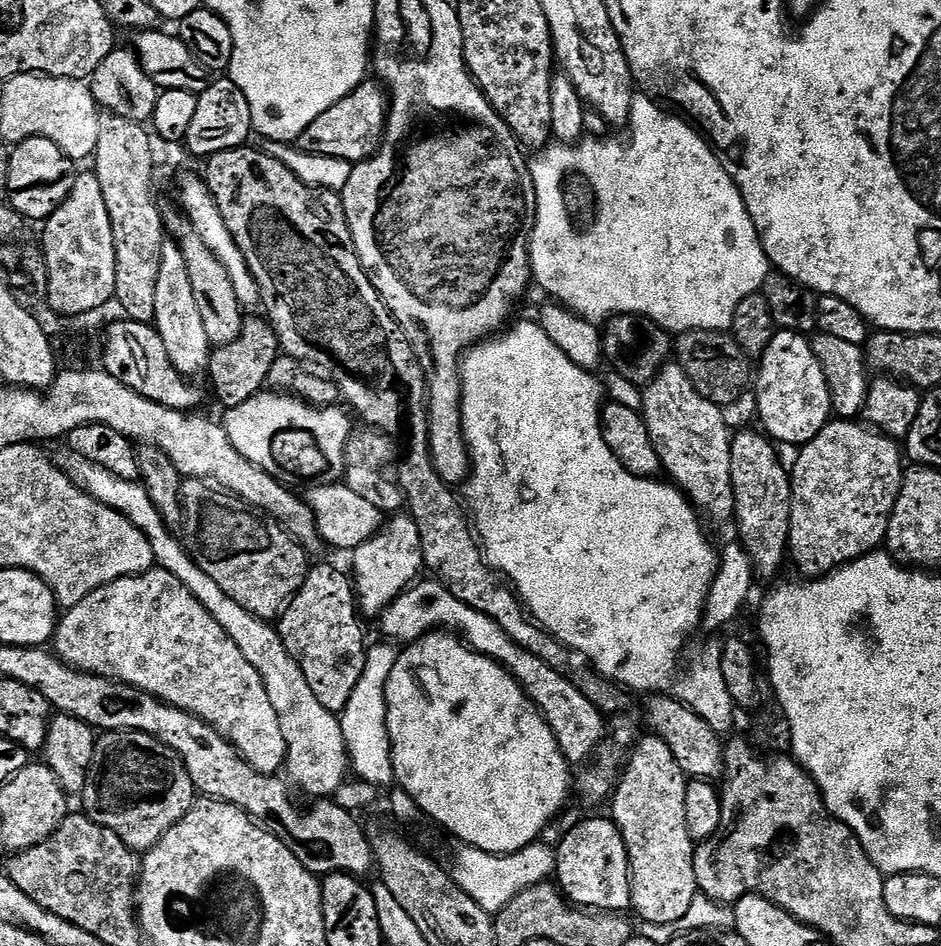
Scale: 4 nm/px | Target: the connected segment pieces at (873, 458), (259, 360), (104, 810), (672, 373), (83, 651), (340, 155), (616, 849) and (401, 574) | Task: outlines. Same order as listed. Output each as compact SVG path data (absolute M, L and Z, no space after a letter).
M848 418L833 419L814 439L799 449L800 457L790 468L791 530L788 554L805 579L819 579L875 551L886 539L889 518L897 502L897 494L906 469L902 448L891 436L883 435L863 423Z
M245 321L239 338L230 344L213 349L212 356L207 361L206 368L210 374L210 382L220 403L225 409L236 408L252 395L257 395L271 368L279 361L279 337L271 325L262 322Z
M106 732L97 739L88 781L82 793L83 811L95 824L109 828L133 853L149 852L196 804L196 784L190 778L180 755L170 746L141 732Z
M672 364L661 369L644 389L640 412L651 438L657 444L661 465L672 477L673 483L688 497L697 511L700 511L714 522L728 523L733 519L735 510L735 491L733 489L731 466L731 446L733 431L723 414L721 405L710 402L693 385L692 382L682 377L679 365Z
M153 566L140 576L118 578L82 598L82 602L59 617L55 644L55 655L65 664L82 672L105 676L107 680L119 680L122 684L141 688L175 708L202 718L236 747L251 768L264 776L279 773L285 767L286 738L282 738L278 714L274 706L270 706L258 670L242 658L242 650L232 646L226 630L214 622L206 606L202 606L202 602L198 602L198 598L194 598L194 594L190 594L190 590L186 590L186 586L182 586L182 582L165 568Z
M365 79L346 98L339 100L326 114L318 114L300 136L298 148L314 156L332 156L334 159L359 162L375 156L384 138L388 122L390 96L383 83Z
M611 819L584 820L576 824L556 848L555 879L573 905L598 912L627 913L632 905L632 870L626 842Z
M396 514L389 520L392 521L389 524L387 521L376 535L350 552L351 575L354 577L354 591L359 607L363 611L365 608L373 618L379 617L385 608L389 608L425 571L422 539L419 538L418 526L412 517L408 514Z

